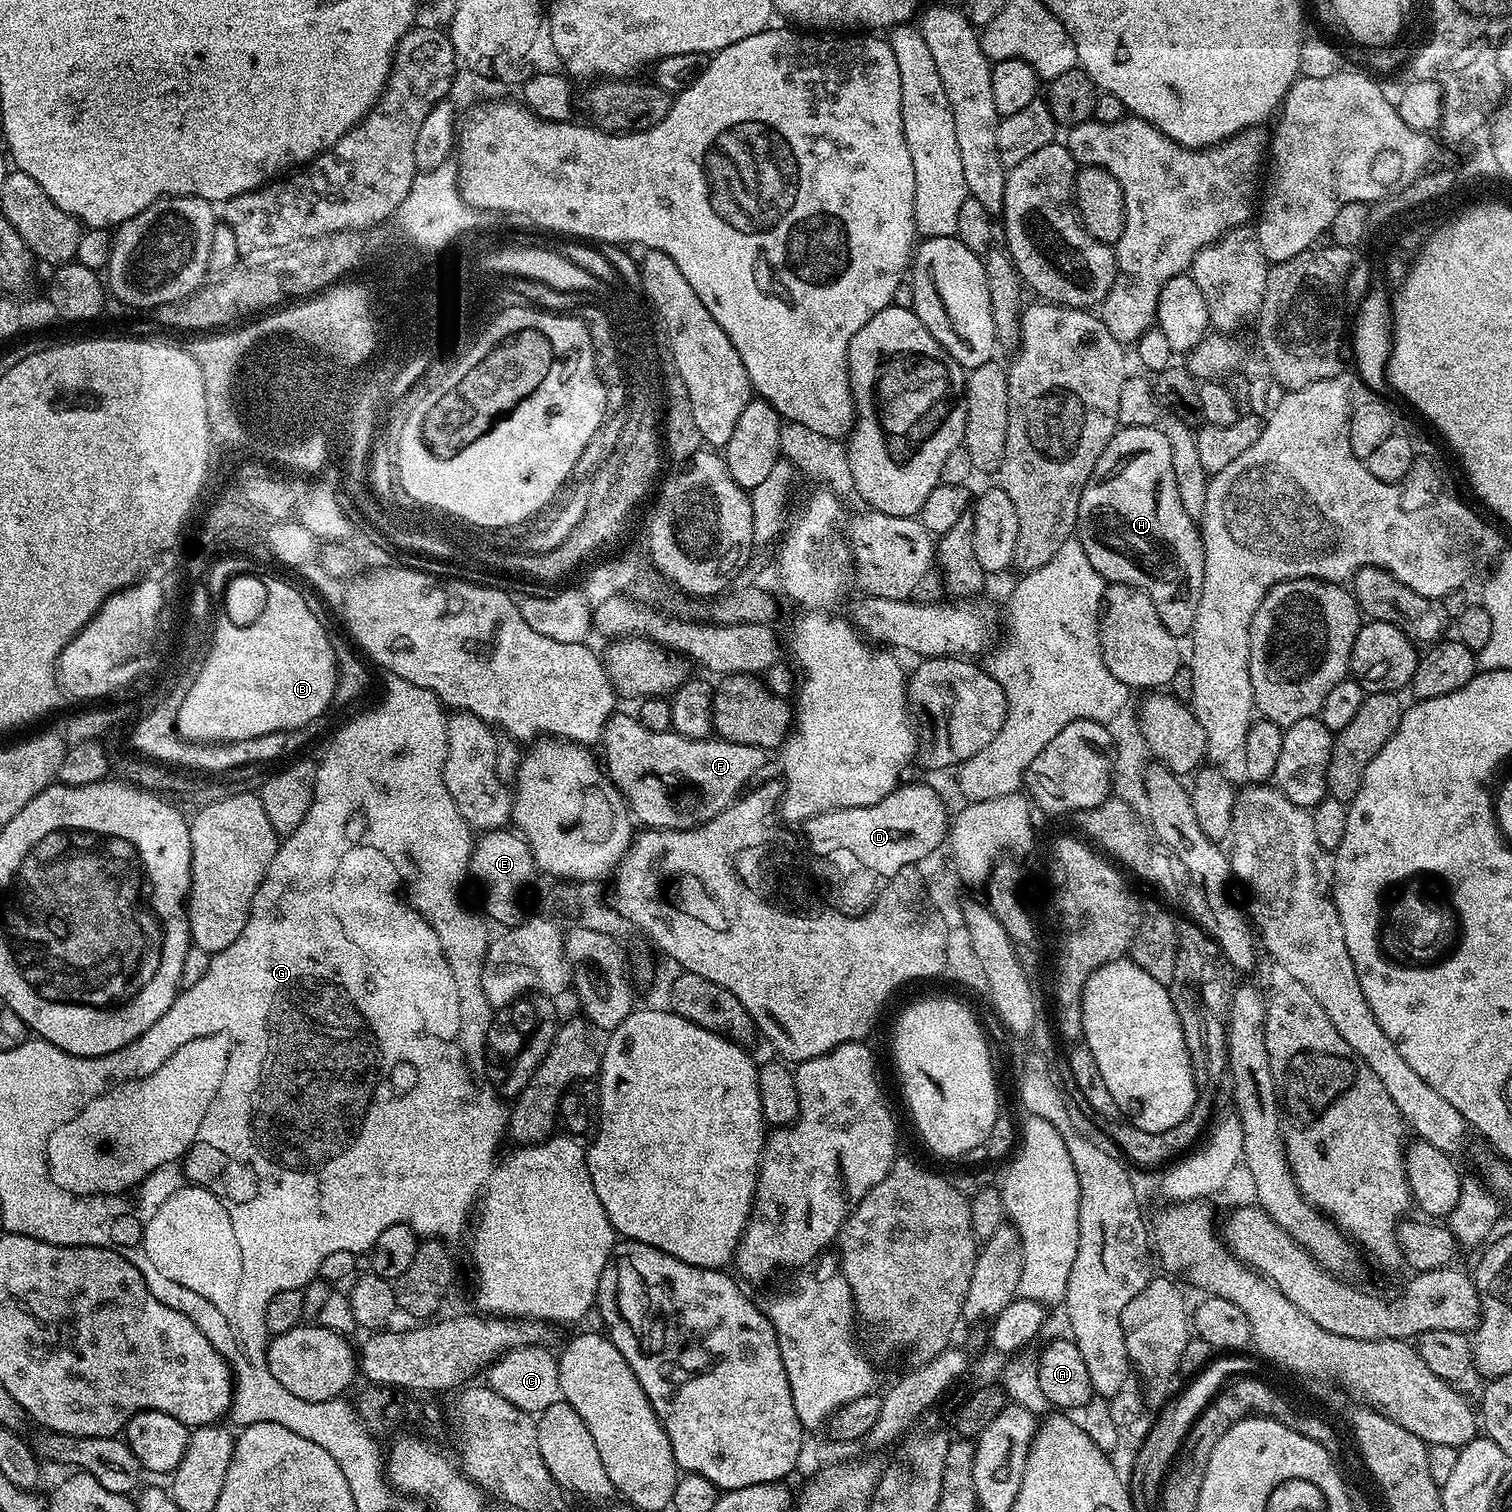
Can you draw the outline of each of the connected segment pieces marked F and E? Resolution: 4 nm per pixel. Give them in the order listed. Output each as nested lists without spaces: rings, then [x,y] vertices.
[[[623,710],[612,713],[612,719],[604,728],[602,737],[602,764],[606,769],[609,778],[615,784],[624,800],[628,803],[628,810],[632,813],[635,823],[648,830],[675,830],[677,828],[693,827],[694,820],[686,812],[679,812],[676,804],[672,801],[672,795],[676,788],[683,784],[693,784],[700,791],[704,801],[700,804],[701,821],[713,820],[717,812],[729,808],[732,801],[737,799],[752,784],[754,770],[766,762],[765,749],[746,746],[738,742],[709,738],[706,740],[691,740],[682,734],[671,730],[659,732],[658,730],[646,730],[642,722],[635,715],[627,716]]]
[[[507,827],[485,831],[475,841],[470,861],[471,875],[477,876],[481,886],[488,891],[484,896],[485,909],[483,908],[487,919],[497,920],[498,923],[504,924],[505,929],[516,928],[524,923],[524,895],[528,892],[528,883],[531,882],[532,875],[537,875],[538,872],[532,851],[524,837],[519,831],[508,831]]]

